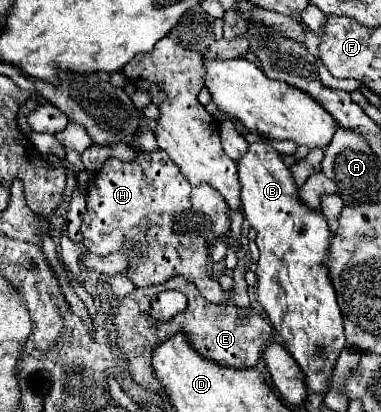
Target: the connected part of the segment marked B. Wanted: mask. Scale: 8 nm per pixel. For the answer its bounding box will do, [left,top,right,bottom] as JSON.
[236,141,346,393]

